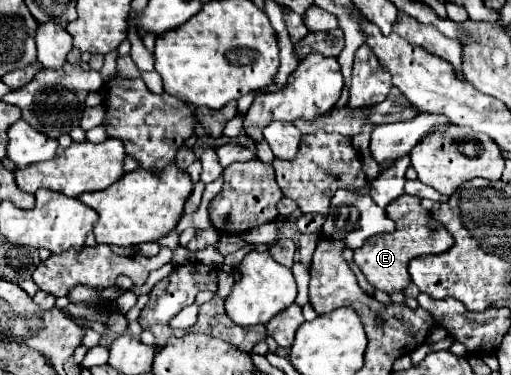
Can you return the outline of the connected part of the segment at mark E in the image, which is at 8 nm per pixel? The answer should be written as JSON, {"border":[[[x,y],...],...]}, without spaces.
{"border":[[[403,193],[395,201],[387,205],[387,215],[393,217],[397,223],[397,229],[393,233],[381,233],[369,237],[361,249],[355,251],[355,265],[361,269],[365,279],[375,287],[385,293],[393,291],[403,291],[409,285],[409,273],[407,265],[413,257],[417,255],[427,255],[427,253],[445,253],[447,249],[453,247],[453,237],[451,233],[437,221],[433,219],[423,207],[421,199]]]}

